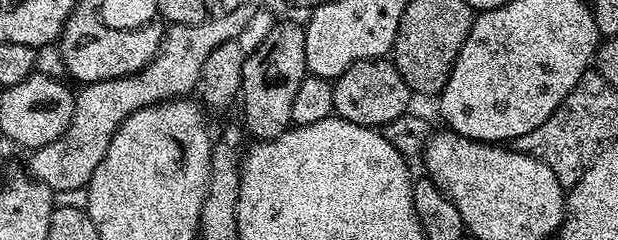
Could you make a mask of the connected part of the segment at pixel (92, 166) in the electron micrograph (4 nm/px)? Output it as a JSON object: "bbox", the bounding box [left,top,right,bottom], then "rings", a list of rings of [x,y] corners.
{"bbox":[31,18,225,193],"rings":[[[208,18],[198,24],[172,24],[164,33],[159,54],[140,72],[83,85],[79,89],[81,92],[75,93],[76,105],[67,130],[54,142],[31,153],[31,175],[53,193],[87,188],[122,122],[126,122],[130,114],[152,104],[187,97],[191,93],[188,91],[200,83],[206,58],[225,42],[224,24],[211,24]]]}

